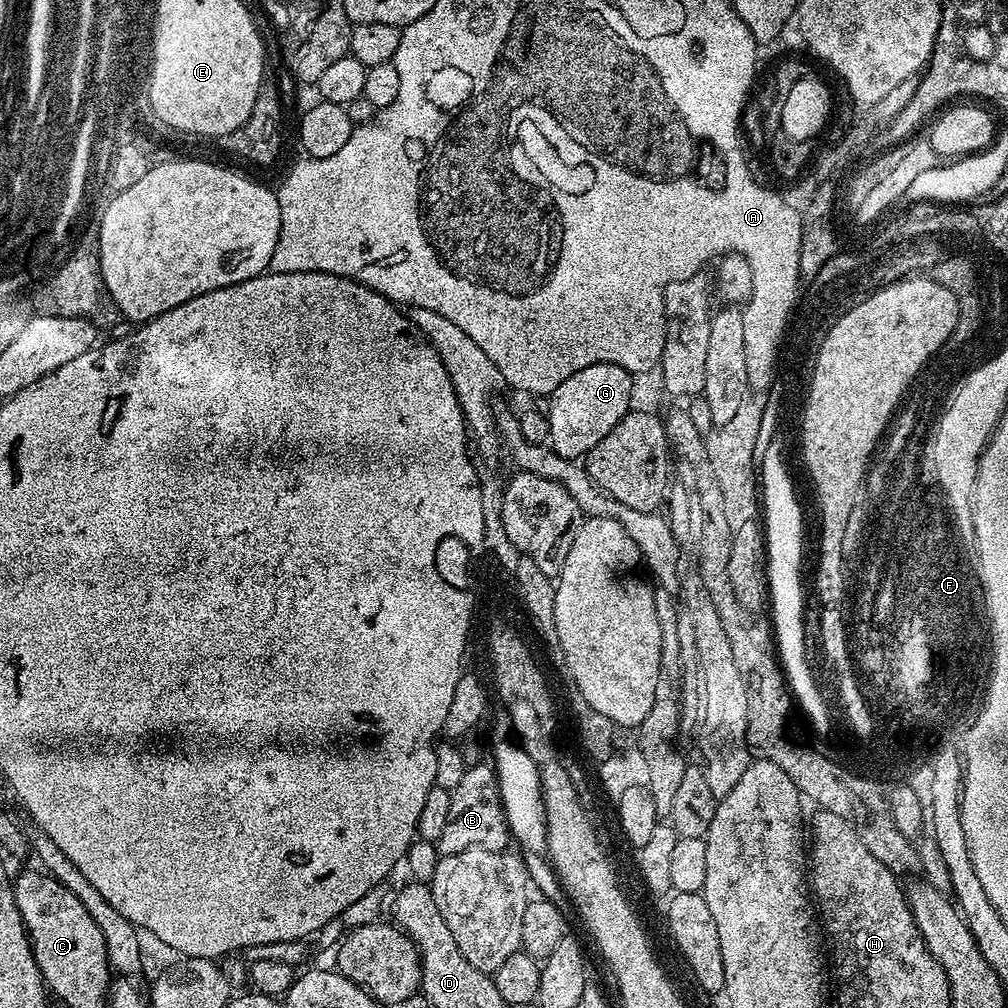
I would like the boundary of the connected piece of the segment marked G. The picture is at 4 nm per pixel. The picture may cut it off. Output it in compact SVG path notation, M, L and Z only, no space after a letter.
M596 363L566 378L546 400L547 447L564 459L583 459L629 411L632 377L617 364Z

